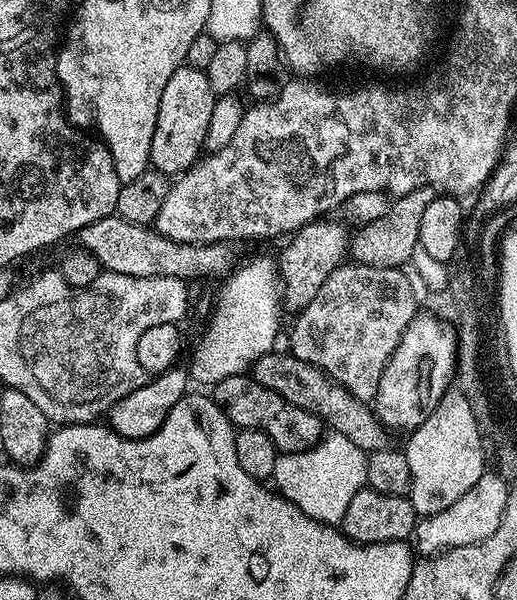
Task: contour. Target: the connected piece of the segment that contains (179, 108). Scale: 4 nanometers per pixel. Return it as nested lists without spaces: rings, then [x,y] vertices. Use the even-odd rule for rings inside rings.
[[[183,65],[168,77],[168,85],[164,85],[164,94],[160,96],[156,133],[152,133],[150,167],[153,170],[167,177],[177,177],[198,162],[200,152],[206,146],[208,120],[212,118],[215,98],[205,70]]]

